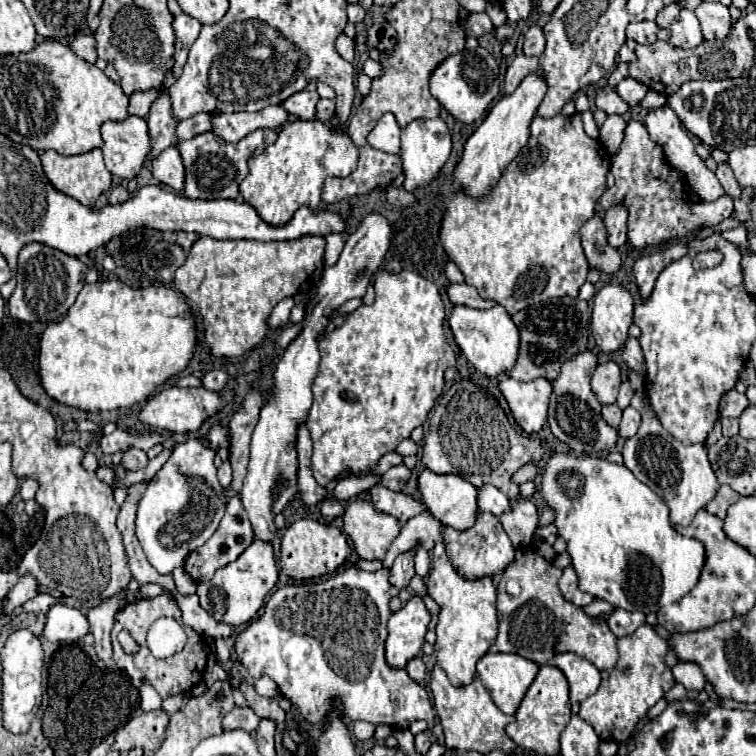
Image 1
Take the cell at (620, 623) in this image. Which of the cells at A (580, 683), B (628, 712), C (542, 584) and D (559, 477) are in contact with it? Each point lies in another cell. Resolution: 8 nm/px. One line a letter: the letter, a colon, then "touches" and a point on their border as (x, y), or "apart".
A: apart
B: touches (632, 632)
C: touches (610, 628)
D: touches (631, 611)

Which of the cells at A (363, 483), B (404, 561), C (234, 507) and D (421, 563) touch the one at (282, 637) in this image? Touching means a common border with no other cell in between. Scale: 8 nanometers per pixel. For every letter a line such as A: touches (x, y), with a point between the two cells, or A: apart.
A: apart
B: touches (390, 581)
C: apart
D: apart

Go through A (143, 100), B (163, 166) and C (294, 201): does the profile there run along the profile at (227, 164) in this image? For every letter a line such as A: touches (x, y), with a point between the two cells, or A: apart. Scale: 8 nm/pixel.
A: apart
B: touches (183, 167)
C: touches (248, 160)

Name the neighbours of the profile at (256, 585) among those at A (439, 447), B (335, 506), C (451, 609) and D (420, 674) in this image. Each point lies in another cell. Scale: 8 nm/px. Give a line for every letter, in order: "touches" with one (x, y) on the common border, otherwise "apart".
A: apart
B: apart
C: apart
D: apart

